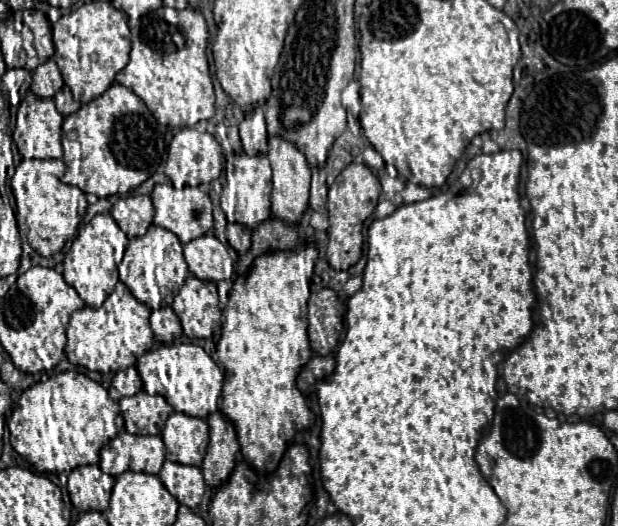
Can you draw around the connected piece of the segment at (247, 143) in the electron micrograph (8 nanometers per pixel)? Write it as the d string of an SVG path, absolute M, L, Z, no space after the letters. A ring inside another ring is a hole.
M262 107L250 111L238 127L240 127L240 139L242 139L244 153L246 155L266 155L268 133L266 133Z

